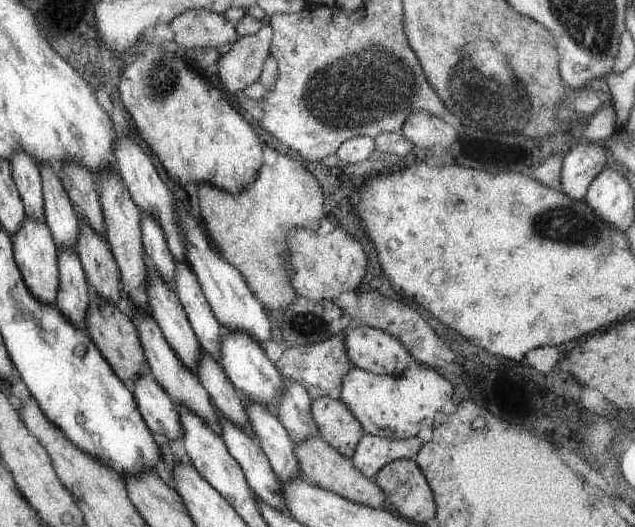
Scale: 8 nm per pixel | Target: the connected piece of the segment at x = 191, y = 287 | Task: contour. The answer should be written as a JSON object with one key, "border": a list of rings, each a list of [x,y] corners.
{"border":[[[174,262],[173,288],[200,348],[217,362],[222,326],[214,317],[196,276],[187,266]]]}

